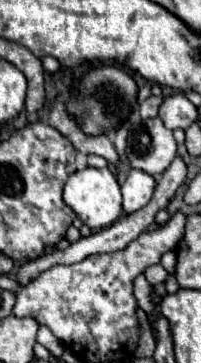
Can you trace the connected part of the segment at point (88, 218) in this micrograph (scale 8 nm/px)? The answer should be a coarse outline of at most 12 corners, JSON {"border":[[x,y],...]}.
{"border":[[110,168],[68,176],[64,202],[92,230],[122,216]]}

